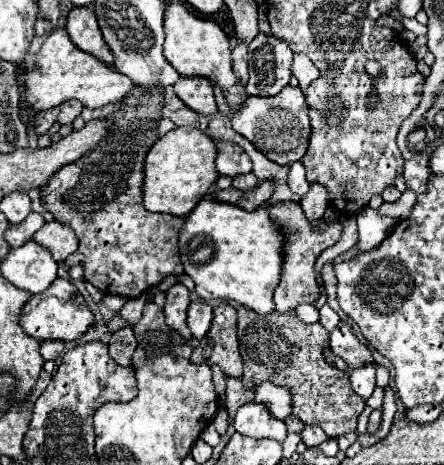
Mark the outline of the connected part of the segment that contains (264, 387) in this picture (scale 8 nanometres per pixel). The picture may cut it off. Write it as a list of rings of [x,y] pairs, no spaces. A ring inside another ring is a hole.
[[[263,382],[255,390],[255,400],[265,404],[271,410],[271,414],[279,420],[285,420],[291,416],[293,400],[291,400],[291,392],[287,392],[287,388],[275,386],[273,382]]]

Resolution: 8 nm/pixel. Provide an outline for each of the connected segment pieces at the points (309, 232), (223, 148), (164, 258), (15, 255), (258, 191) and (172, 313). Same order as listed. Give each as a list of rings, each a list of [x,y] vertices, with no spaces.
[[[283,202],[283,204],[273,204],[269,206],[269,212],[273,216],[275,222],[279,222],[285,230],[285,238],[287,238],[287,248],[285,248],[285,266],[283,266],[283,282],[279,284],[279,290],[275,290],[275,310],[277,312],[287,312],[297,308],[299,304],[315,304],[319,298],[319,284],[317,284],[317,272],[315,272],[315,262],[319,258],[319,254],[331,246],[335,246],[341,238],[343,226],[339,222],[335,224],[325,224],[325,220],[321,220],[321,228],[315,230],[299,204],[293,202]]]
[[[215,142],[217,144],[217,170],[225,176],[241,176],[241,174],[249,174],[253,164],[249,160],[249,156],[245,154],[245,150],[237,144],[231,142]]]
[[[135,84],[131,92],[123,98],[123,106],[113,114],[105,116],[111,134],[103,138],[89,154],[81,156],[77,162],[71,162],[59,168],[41,188],[41,200],[47,212],[55,216],[57,222],[63,222],[75,230],[79,236],[79,250],[73,252],[65,264],[83,266],[85,280],[91,282],[105,294],[117,294],[125,298],[137,298],[147,288],[157,286],[169,274],[183,274],[183,264],[179,258],[179,232],[183,228],[183,218],[173,214],[153,214],[143,208],[143,170],[145,156],[155,144],[157,128],[163,110],[163,86],[143,88]]]
[[[31,240],[25,246],[11,248],[1,266],[1,272],[17,288],[39,294],[55,282],[57,268],[59,264],[53,260],[51,252]]]
[[[263,182],[261,186],[257,186],[253,190],[247,190],[247,192],[241,192],[237,188],[217,190],[213,194],[213,200],[233,204],[233,206],[239,206],[239,208],[245,208],[245,210],[255,210],[269,200],[271,192],[273,192],[273,182]]]
[[[173,284],[167,290],[167,300],[163,306],[165,312],[165,322],[167,326],[171,326],[175,332],[179,332],[185,340],[193,340],[193,334],[187,328],[187,308],[189,308],[189,290],[183,284]]]

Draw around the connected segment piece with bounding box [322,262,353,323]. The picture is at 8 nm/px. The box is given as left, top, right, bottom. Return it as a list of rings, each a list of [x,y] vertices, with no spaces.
[[[328,262],[324,265],[322,269],[322,281],[327,294],[327,303],[329,306],[337,312],[340,317],[340,320],[343,322],[353,322],[344,312],[341,310],[339,303],[337,302],[337,278],[335,276],[332,262]]]

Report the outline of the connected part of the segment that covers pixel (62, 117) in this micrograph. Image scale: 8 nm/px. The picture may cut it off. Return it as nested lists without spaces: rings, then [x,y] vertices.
[[[67,100],[67,102],[63,102],[59,108],[61,108],[61,112],[59,112],[59,122],[61,122],[61,124],[71,124],[71,122],[81,114],[83,104],[81,104],[79,100]]]

